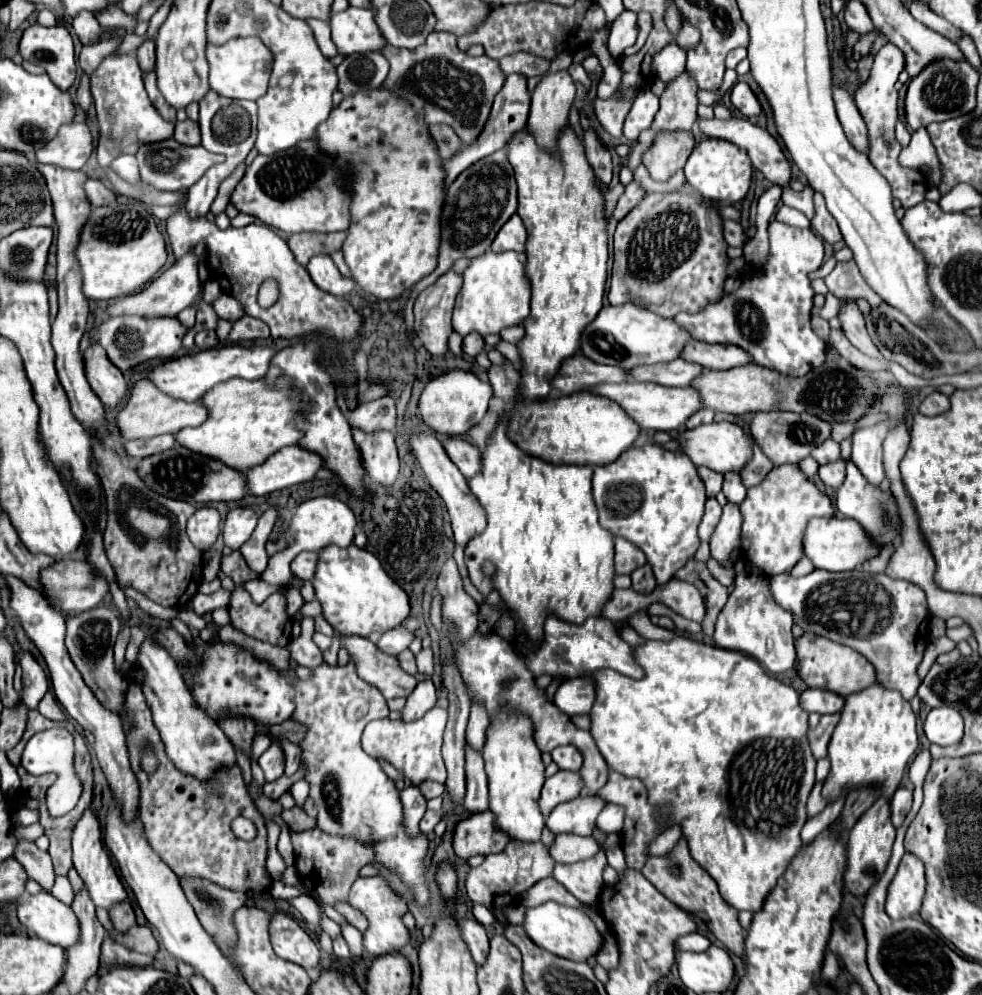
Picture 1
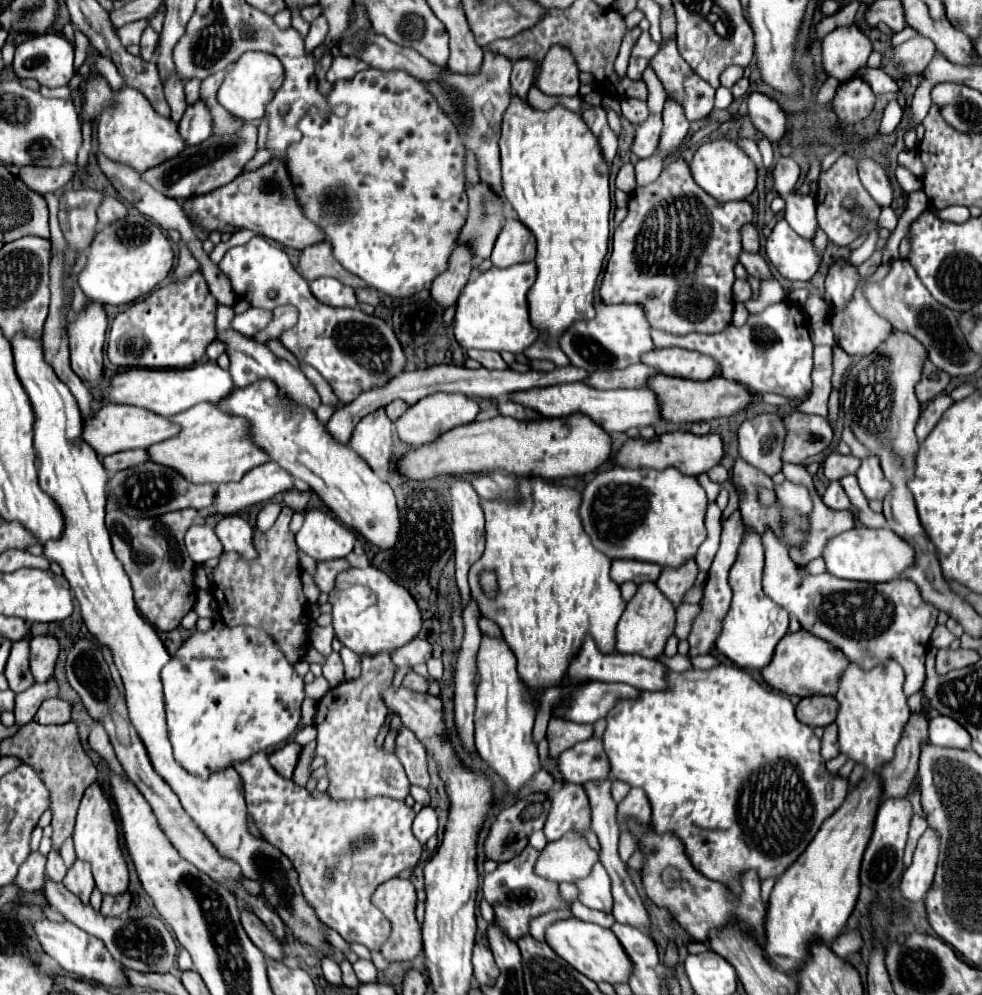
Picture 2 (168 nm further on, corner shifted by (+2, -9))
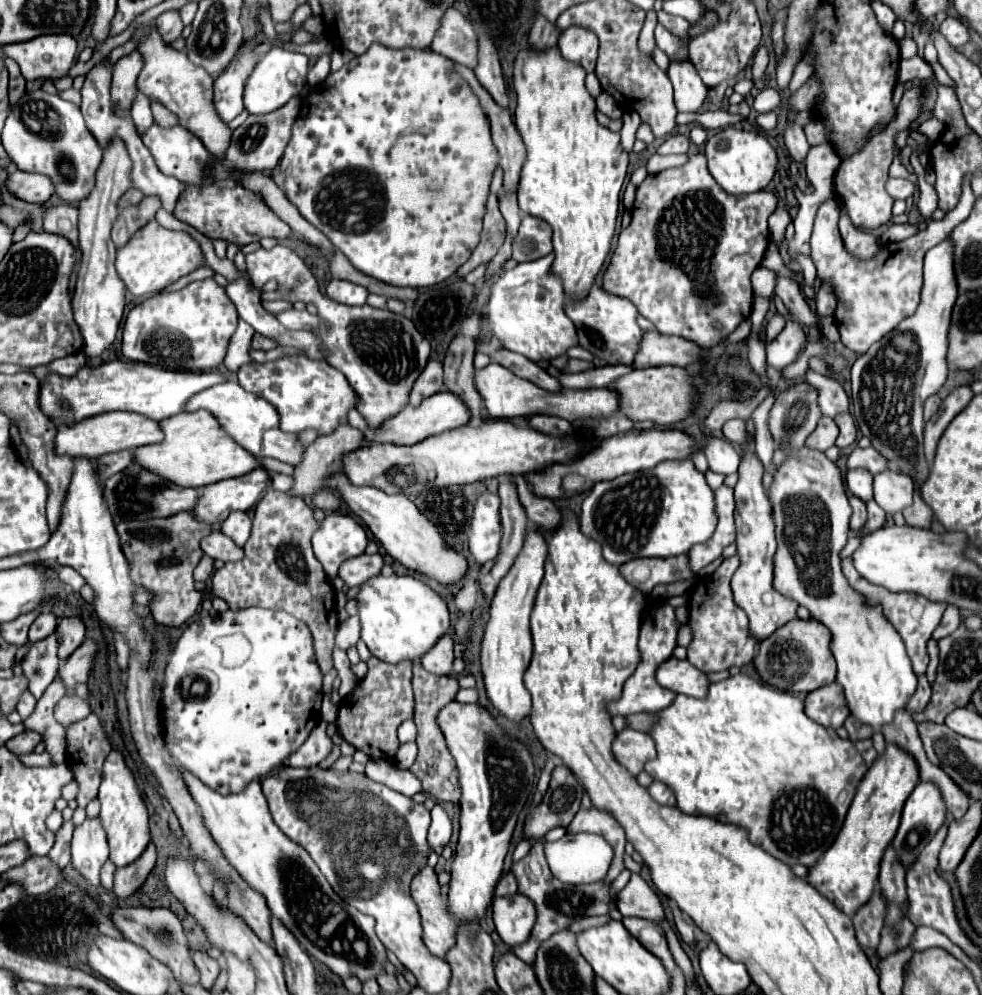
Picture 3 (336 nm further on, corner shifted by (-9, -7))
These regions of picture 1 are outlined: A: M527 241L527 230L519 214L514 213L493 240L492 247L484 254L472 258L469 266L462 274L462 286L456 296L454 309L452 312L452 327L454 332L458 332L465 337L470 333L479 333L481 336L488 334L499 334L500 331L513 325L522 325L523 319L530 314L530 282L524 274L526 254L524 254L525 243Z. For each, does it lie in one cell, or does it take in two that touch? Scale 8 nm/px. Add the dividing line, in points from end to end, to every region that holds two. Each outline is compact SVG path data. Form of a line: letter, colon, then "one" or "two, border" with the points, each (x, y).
A: two, border (491, 248), (498, 252), (505, 250), (523, 252)

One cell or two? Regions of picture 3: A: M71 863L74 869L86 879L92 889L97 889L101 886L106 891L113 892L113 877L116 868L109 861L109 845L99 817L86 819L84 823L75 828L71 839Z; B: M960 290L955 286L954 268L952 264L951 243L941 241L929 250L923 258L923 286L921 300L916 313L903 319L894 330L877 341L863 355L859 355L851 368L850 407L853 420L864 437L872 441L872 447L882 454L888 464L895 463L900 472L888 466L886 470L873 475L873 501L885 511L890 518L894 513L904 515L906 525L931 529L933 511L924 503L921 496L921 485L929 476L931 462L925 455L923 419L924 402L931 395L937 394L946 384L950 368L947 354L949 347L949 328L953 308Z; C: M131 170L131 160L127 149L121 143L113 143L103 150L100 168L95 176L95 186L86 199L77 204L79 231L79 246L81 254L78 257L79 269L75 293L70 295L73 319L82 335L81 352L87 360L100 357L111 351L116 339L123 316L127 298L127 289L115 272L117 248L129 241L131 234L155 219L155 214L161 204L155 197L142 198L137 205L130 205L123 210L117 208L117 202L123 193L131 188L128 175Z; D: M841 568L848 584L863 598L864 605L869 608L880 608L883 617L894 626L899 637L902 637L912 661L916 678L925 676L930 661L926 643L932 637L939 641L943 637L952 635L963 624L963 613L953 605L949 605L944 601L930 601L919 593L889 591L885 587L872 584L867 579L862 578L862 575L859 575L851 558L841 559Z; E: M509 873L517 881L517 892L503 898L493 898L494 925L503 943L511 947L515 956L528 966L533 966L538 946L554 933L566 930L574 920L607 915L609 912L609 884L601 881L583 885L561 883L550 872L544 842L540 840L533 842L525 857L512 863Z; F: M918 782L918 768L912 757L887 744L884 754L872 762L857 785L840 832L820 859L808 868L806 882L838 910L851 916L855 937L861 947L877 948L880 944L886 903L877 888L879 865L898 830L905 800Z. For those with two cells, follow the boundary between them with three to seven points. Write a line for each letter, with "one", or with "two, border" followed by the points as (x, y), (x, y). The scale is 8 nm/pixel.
A: two, border (108, 860), (99, 872), (101, 885)
B: two, border (900, 473), (907, 474), (914, 484), (912, 500), (900, 511)
C: two, border (120, 211), (114, 218), (110, 230), (111, 240), (117, 247)
D: two, border (948, 604), (942, 613), (941, 621), (931, 633), (932, 636)
E: two, border (516, 892), (522, 894), (533, 905), (534, 921), (525, 941), (521, 945), (512, 948)
F: two, border (876, 887), (865, 904), (851, 916)

